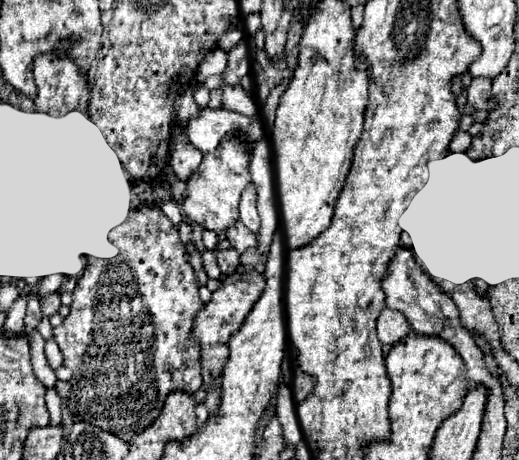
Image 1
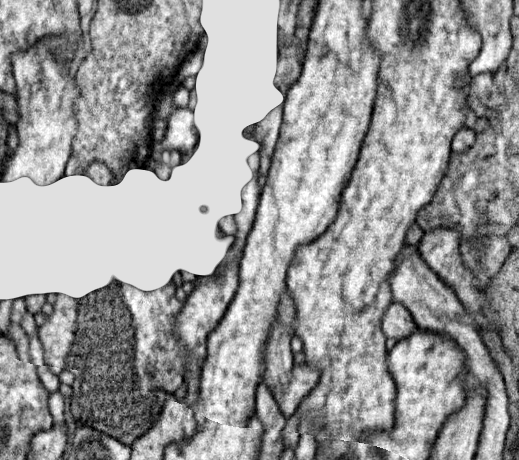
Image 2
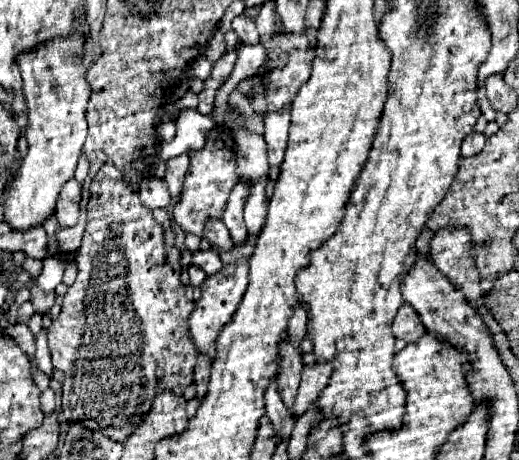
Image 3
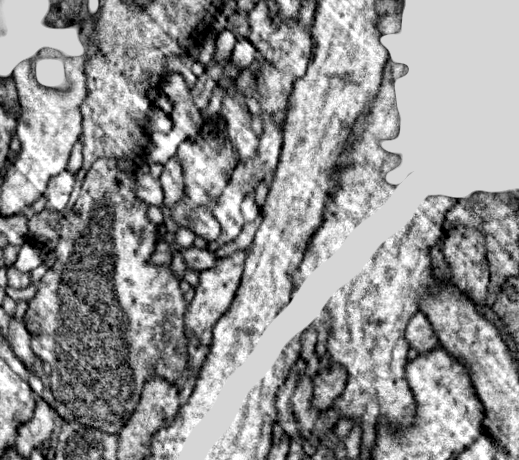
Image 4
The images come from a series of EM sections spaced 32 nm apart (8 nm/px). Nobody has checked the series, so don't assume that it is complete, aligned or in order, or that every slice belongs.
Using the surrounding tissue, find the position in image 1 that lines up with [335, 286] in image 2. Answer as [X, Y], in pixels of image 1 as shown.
[330, 291]

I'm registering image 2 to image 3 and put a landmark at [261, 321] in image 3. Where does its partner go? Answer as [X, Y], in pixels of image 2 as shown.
[252, 319]

